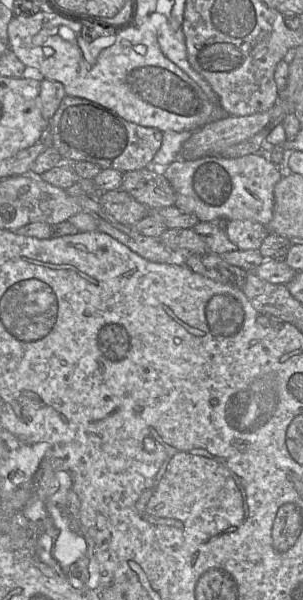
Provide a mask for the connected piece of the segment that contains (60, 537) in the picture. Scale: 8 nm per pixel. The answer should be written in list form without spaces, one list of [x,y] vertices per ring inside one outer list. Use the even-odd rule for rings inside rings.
[[[74,529],[58,530],[54,536],[52,556],[58,561],[70,582],[78,581],[71,576],[70,567],[86,555],[86,549],[84,537]]]

